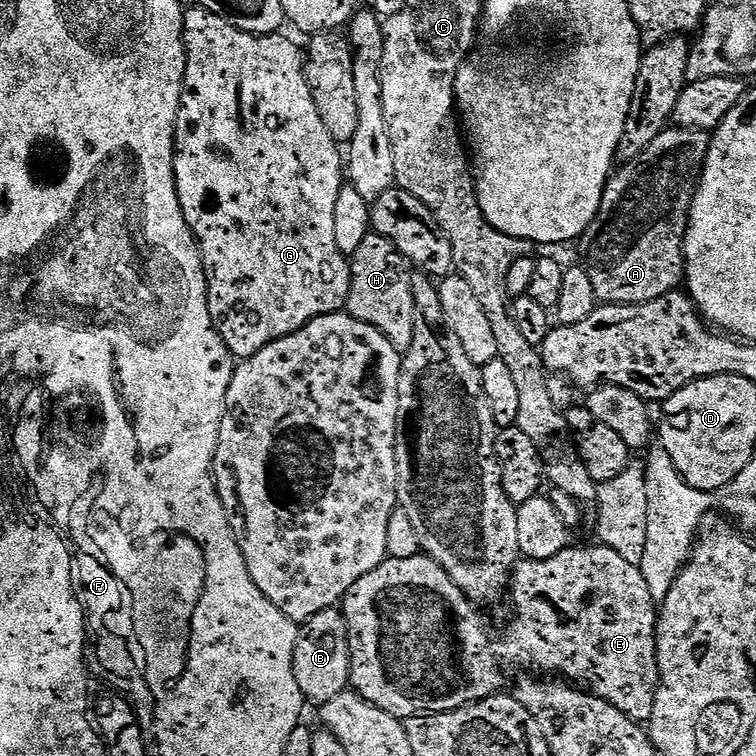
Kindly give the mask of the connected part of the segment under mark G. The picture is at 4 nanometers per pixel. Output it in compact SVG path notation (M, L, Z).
M192 10L186 16L186 47L188 49L188 74L186 83L180 90L180 115L178 117L178 155L172 159L174 166L174 178L178 181L180 189L180 205L188 218L190 230L196 236L197 244L202 246L204 257L204 275L208 277L208 309L212 315L212 321L216 323L216 329L226 342L226 346L232 352L233 357L247 358L258 354L260 348L270 346L270 342L280 340L289 336L291 332L297 332L300 325L308 324L316 316L325 316L333 310L339 309L342 302L348 299L348 285L350 283L350 264L347 259L342 258L338 246L332 242L332 204L338 202L338 194L342 187L342 152L339 147L334 146L333 140L325 132L322 120L316 114L314 98L308 91L307 74L302 67L302 48L296 44L284 44L283 35L273 34L270 36L250 36L237 28L229 28L228 23L218 18L218 14L210 14L199 10Z

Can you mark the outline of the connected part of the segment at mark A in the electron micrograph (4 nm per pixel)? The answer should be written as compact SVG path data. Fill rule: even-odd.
M669 126L640 156L639 166L628 176L628 193L616 208L612 194L605 195L600 203L594 222L584 231L583 267L588 269L594 294L601 305L641 304L654 302L662 294L677 291L685 283L684 278L684 232L688 228L688 212L696 196L696 185L700 182L701 169L672 168L671 160L688 144L689 133L679 126Z

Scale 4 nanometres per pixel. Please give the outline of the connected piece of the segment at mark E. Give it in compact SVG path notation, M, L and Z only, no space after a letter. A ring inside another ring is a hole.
M569 546L558 554L554 554L554 558L521 559L520 563L516 565L510 581L510 596L512 592L512 600L516 603L516 612L520 617L509 626L508 633L504 636L505 645L488 637L488 628L484 625L483 618L476 613L477 605L469 600L466 594L462 594L462 590L458 590L458 586L454 586L450 574L446 574L446 570L442 570L442 566L438 566L438 562L434 562L429 556L423 554L414 558L383 560L378 567L370 570L370 574L358 578L358 582L354 582L354 586L344 595L342 601L342 611L346 618L348 641L350 642L351 691L359 694L366 702L378 706L378 710L386 710L386 714L397 716L399 720L403 721L412 716L426 716L433 712L456 712L460 708L465 708L467 704L476 704L480 700L497 695L503 689L500 688L504 684L504 672L500 669L500 656L506 655L509 648L516 655L518 663L529 664L530 667L537 668L537 670L532 670L540 674L559 674L565 681L576 686L583 686L590 690L591 695L610 702L610 706L622 710L622 714L626 714L632 720L647 722L654 710L656 689L660 687L660 667L656 661L658 601L650 598L650 586L646 586L646 578L642 578L640 566L630 565L625 558L608 547L597 547L575 548L575 546Z

